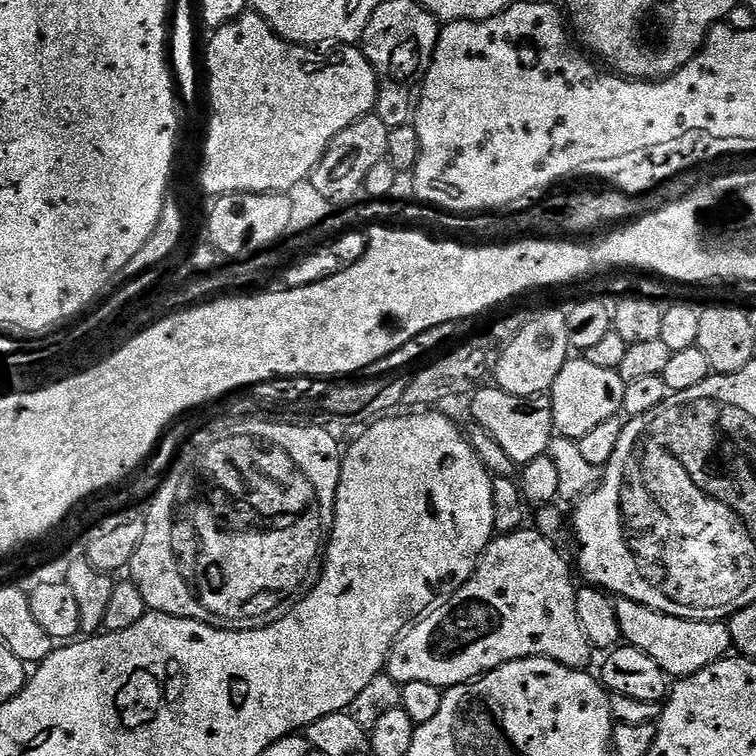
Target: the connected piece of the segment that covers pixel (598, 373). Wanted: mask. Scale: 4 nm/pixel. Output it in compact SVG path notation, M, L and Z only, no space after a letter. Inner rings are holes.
M582 358L569 359L562 366L558 378L554 378L551 390L552 417L556 423L555 431L561 436L568 436L579 442L594 426L602 426L606 418L614 418L624 411L622 394L624 383L617 370L601 370Z

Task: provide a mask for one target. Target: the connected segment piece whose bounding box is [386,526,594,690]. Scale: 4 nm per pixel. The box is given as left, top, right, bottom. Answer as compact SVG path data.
M525 526L517 532L506 532L497 535L488 543L488 549L480 555L480 560L476 563L474 574L466 581L460 589L447 597L439 606L433 607L431 611L420 617L403 636L397 640L392 648L392 653L388 656L386 665L386 675L394 678L394 682L406 685L410 682L430 682L430 686L438 686L441 690L457 688L459 684L468 684L471 680L478 680L481 676L492 672L498 666L509 664L515 660L525 660L531 656L541 656L547 660L558 662L567 668L578 668L581 670L589 667L594 649L590 638L586 638L586 630L582 630L582 622L578 622L578 606L576 605L576 593L578 584L572 581L574 568L564 561L564 556L555 548L553 541L549 537L543 536L535 527Z

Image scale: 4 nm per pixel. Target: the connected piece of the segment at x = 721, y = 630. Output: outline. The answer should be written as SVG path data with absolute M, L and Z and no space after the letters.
M623 598L616 600L616 613L621 637L631 647L654 658L670 678L698 674L698 670L725 659L733 651L732 635L724 620L687 620Z

